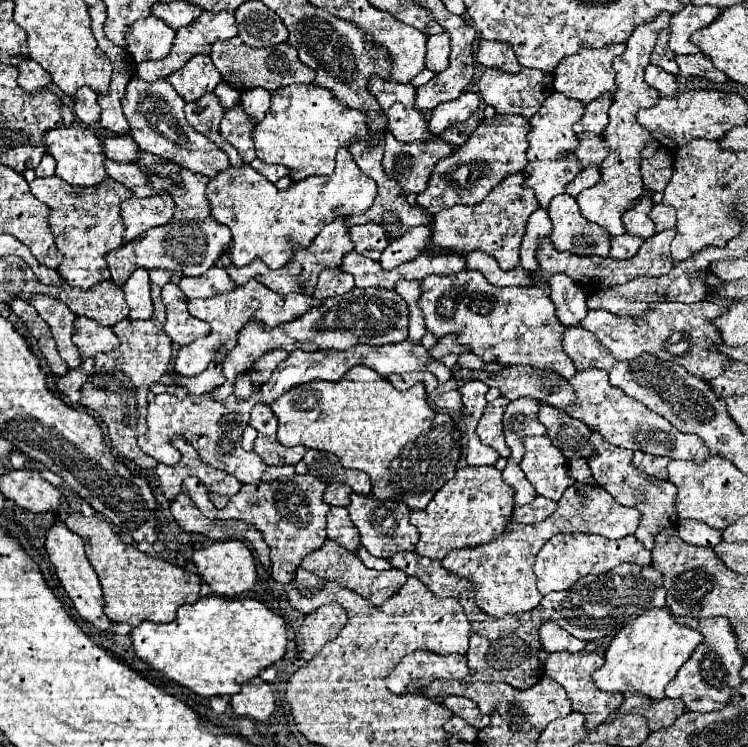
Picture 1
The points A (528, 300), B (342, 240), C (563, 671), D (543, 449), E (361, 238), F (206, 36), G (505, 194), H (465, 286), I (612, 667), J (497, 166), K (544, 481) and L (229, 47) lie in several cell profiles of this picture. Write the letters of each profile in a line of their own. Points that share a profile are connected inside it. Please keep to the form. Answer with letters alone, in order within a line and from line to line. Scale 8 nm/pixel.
A H
B
C
D K
E
F
G
I
J
L

